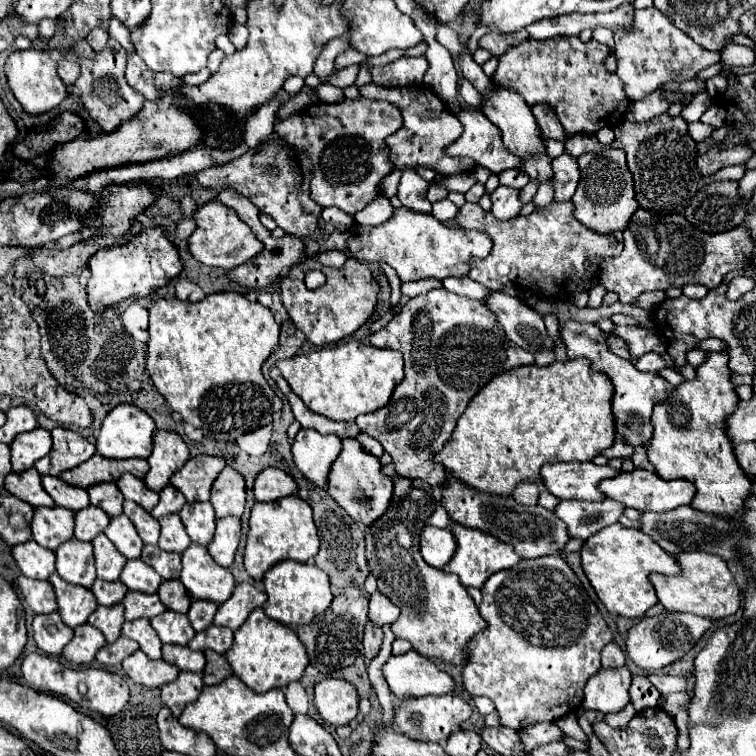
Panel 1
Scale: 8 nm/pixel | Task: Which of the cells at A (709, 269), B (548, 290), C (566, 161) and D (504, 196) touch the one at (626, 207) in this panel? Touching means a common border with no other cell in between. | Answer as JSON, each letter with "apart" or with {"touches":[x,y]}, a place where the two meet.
{"A":{"touches":[630,219]},"B":{"touches":[583,223]},"C":{"touches":[579,178]},"D":"apart"}

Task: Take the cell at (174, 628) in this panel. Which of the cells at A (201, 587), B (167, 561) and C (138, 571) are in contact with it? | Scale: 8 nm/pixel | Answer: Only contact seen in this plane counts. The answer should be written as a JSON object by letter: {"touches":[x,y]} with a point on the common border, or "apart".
{"A":"apart","B":"apart","C":"apart"}

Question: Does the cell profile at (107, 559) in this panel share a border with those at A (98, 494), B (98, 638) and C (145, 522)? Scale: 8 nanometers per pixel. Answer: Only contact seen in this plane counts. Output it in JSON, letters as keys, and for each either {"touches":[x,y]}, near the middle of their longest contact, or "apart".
{"A":"apart","B":"apart","C":"apart"}

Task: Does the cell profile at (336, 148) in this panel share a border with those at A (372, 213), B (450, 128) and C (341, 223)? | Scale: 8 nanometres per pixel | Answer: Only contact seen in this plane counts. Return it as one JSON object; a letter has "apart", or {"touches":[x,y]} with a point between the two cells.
{"A":{"touches":[367,204]},"B":{"touches":[394,131]},"C":{"touches":[339,209]}}

